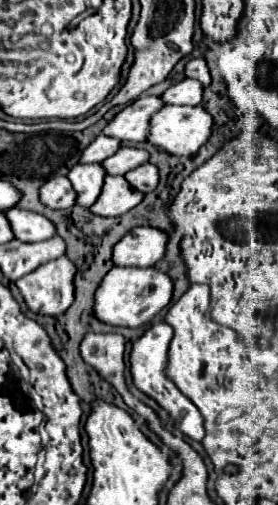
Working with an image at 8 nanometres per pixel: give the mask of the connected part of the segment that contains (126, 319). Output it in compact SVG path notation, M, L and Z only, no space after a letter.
M112 267L98 287L94 313L100 321L120 327L142 327L148 325L170 301L172 301L174 283L170 275L162 273L156 267L140 269L140 267Z

